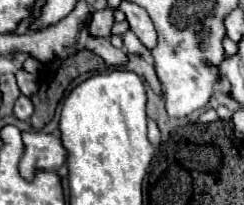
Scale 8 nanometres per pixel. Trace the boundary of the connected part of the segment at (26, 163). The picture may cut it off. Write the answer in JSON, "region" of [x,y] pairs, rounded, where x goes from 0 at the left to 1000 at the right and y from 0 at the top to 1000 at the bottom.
{"region":[[[94,649],[102,746],[78,795],[78,834],[102,873],[135,863],[143,824],[217,824],[234,834],[275,785],[275,727],[250,698],[242,649]]]}

